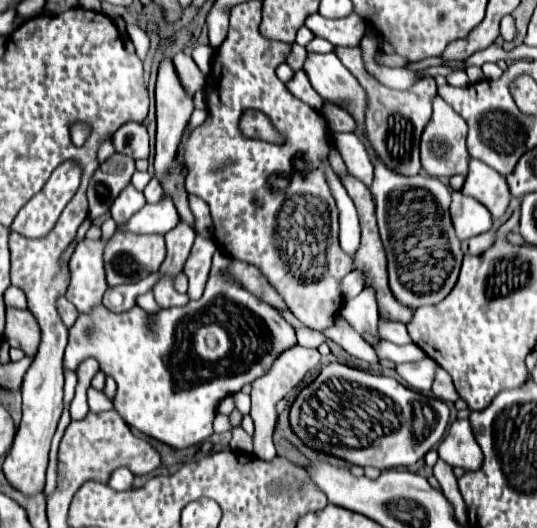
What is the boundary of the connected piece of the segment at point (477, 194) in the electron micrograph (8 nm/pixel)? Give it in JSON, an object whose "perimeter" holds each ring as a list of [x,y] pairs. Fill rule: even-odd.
{"perimeter":[[[481,160],[469,162],[469,174],[461,192],[479,200],[493,214],[493,218],[501,218],[511,202],[507,180],[493,168],[487,168],[487,164],[483,164]]]}

